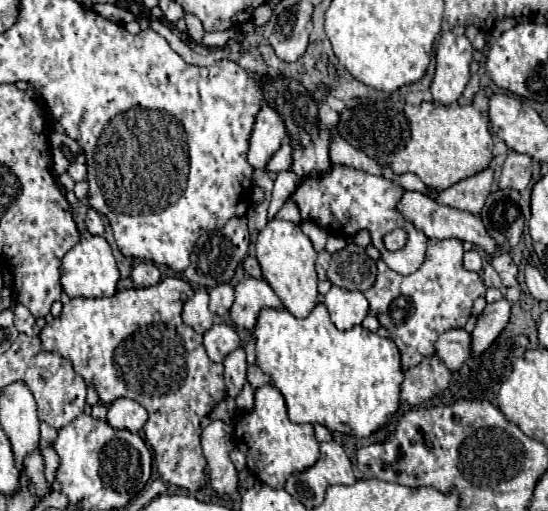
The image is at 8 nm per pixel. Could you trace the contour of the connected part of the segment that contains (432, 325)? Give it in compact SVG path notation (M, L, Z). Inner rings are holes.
M430 239L428 241L428 251L426 251L426 261L422 267L412 273L412 275L398 275L394 273L382 259L378 261L378 277L374 287L364 291L368 303L370 303L370 315L374 315L382 327L390 331L390 339L398 345L400 355L402 355L402 367L410 369L416 367L424 357L430 357L436 353L436 341L438 337L456 327L464 327L468 317L472 315L472 305L478 297L486 295L486 285L482 283L478 273L466 271L462 267L462 241L458 239Z

